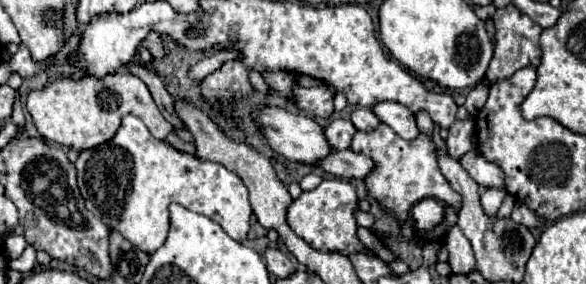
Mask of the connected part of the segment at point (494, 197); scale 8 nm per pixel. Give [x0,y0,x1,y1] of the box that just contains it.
[482,188,506,216]

